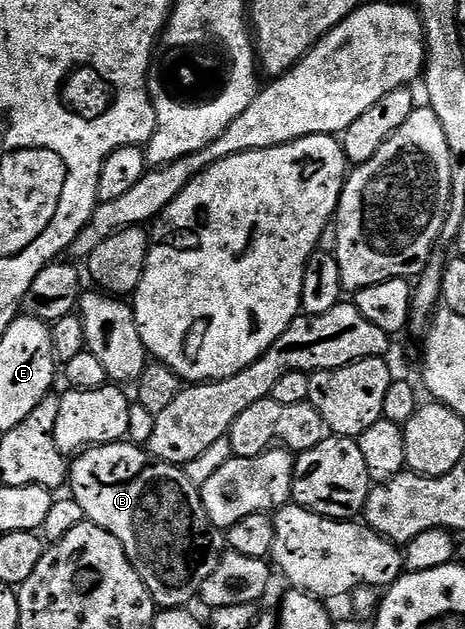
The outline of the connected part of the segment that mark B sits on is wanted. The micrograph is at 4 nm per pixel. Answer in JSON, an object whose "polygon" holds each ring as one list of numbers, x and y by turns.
{"polygon":[[130,441,106,443,80,451,70,460,70,487,70,498,81,505,84,520,113,533,113,537,121,541,133,569,137,569,141,581,145,581,156,608,186,608,190,599,198,596,209,573,217,569,225,550,224,532,209,521,200,488,189,481,182,466,161,461]]}

